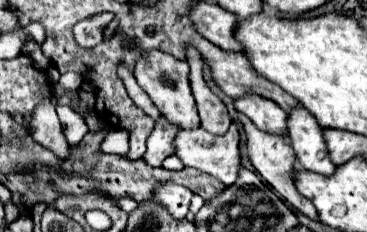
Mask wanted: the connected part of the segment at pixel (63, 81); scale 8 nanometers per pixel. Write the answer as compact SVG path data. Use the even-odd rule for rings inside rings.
M66 72L66 74L62 74L60 76L60 80L54 84L54 96L56 98L60 98L62 94L64 94L64 90L76 90L76 88L80 88L80 84L82 84L82 80L80 80L80 76L76 76L74 72Z

